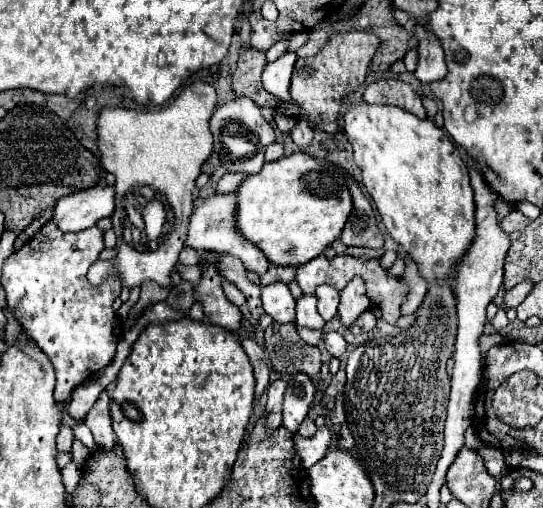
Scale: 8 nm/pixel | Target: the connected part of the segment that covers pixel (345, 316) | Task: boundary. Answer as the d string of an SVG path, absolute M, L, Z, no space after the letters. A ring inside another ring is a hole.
M354 277L352 283L348 283L342 291L340 291L340 305L338 305L338 317L342 321L344 327L350 327L358 315L362 315L366 309L370 307L370 299L366 295L366 287L364 287L364 279L362 277Z

